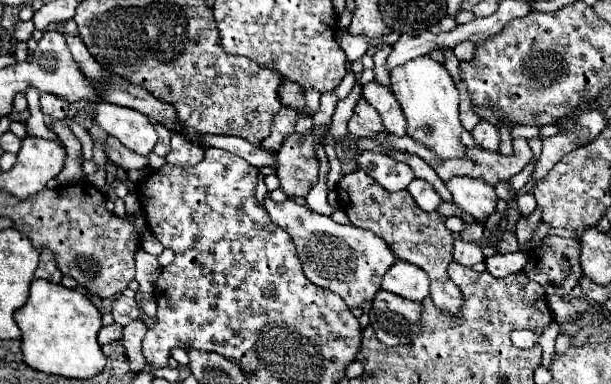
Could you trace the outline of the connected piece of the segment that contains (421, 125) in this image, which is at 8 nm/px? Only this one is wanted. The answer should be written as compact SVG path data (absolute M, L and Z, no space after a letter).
M429 56L409 60L407 64L391 70L391 90L405 112L407 134L411 134L413 140L427 144L441 158L465 156L465 146L459 140L463 132L459 120L459 92L443 64Z

